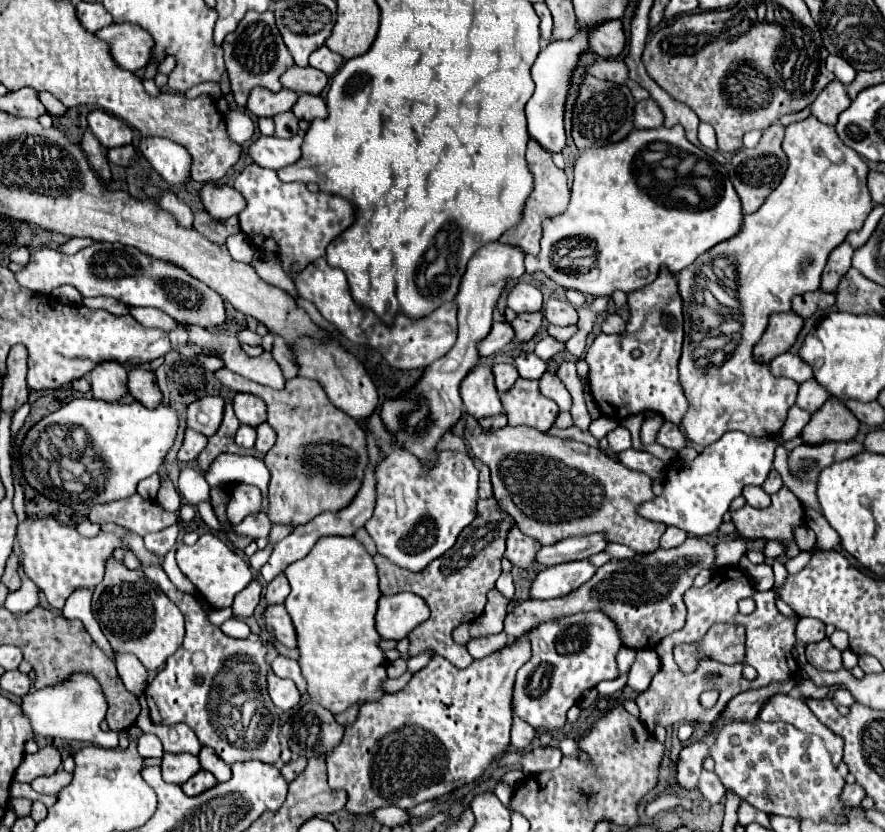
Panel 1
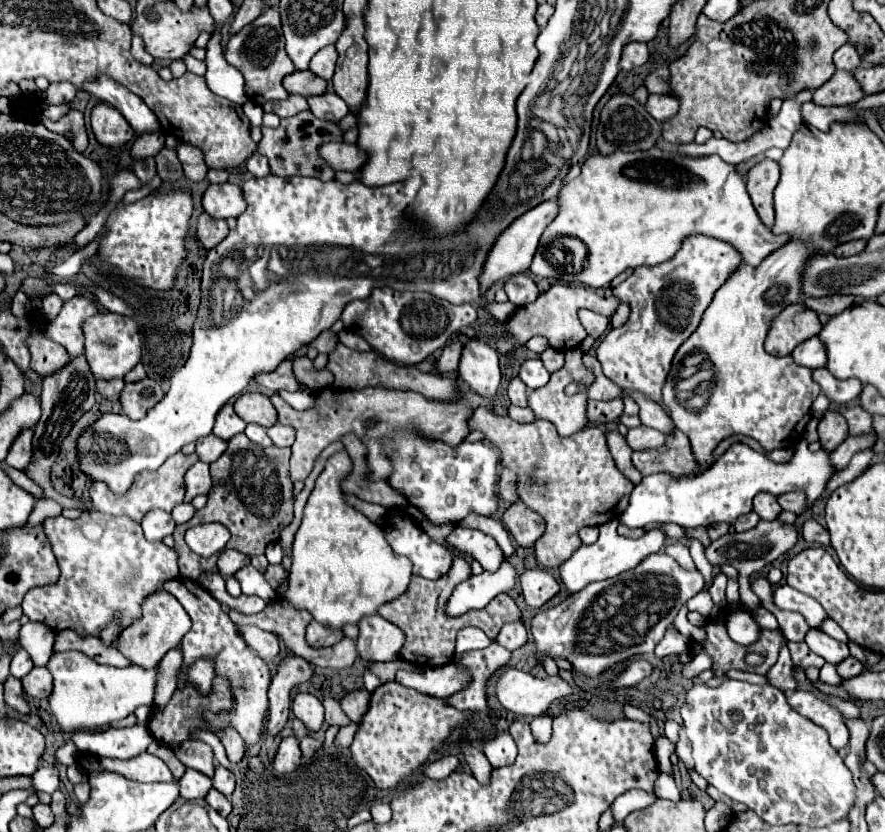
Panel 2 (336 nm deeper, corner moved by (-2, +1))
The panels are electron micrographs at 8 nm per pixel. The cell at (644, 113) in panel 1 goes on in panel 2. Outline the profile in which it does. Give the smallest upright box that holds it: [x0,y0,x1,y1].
[645,95,679,121]

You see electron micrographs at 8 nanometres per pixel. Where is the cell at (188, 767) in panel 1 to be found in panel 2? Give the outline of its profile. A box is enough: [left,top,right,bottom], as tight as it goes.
[179,769,211,799]

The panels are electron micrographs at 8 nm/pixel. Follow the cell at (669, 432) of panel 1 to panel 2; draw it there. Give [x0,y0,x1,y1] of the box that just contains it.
[625,427,663,449]

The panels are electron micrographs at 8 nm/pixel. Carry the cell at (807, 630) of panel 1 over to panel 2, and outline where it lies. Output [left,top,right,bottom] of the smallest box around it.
[805,629,849,665]

